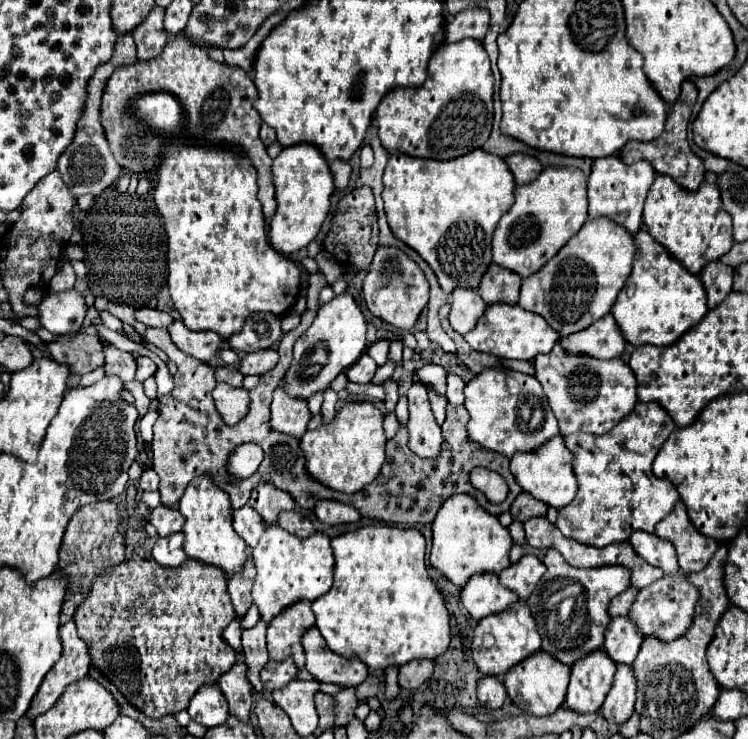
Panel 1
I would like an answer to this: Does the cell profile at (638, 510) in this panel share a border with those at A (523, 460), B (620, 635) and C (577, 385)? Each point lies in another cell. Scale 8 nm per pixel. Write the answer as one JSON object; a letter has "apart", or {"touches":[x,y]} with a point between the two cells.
{"A":{"touches":[573,471]},"B":"apart","C":{"touches":[606,431]}}

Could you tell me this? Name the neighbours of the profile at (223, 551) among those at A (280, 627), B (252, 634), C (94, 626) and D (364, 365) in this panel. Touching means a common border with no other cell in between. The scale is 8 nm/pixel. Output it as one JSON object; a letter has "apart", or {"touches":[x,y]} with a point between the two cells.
{"A":"apart","B":"apart","C":{"touches":[210,563]},"D":"apart"}

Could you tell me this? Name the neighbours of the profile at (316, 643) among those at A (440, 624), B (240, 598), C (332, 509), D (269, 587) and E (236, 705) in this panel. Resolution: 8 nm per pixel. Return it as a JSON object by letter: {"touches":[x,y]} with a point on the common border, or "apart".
{"A":{"touches":[340,653]},"B":"apart","C":"apart","D":"apart","E":"apart"}

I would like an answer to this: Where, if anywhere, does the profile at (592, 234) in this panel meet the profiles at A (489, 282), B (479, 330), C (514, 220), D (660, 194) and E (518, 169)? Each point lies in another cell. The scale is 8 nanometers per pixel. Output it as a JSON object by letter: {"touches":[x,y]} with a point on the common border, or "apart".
{"A":{"touches":[519,290]},"B":{"touches":[542,318]},"C":{"touches":[558,251]},"D":"apart","E":"apart"}

